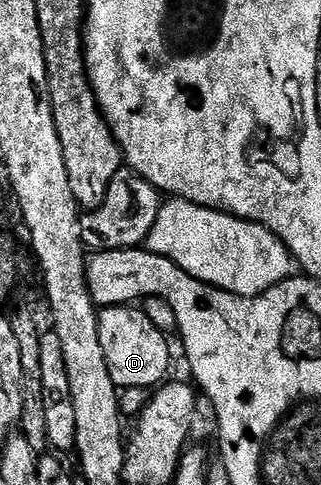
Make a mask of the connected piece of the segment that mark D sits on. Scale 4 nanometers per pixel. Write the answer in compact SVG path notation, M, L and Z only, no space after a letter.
M103 307L98 314L98 329L100 330L100 346L104 346L104 358L108 362L112 382L120 390L130 387L144 387L150 390L161 385L167 379L166 371L170 368L170 344L166 341L169 340L167 333L152 326L152 322L146 317L145 311L141 307Z

